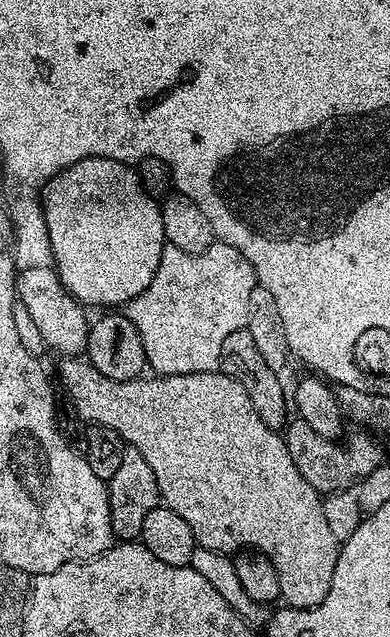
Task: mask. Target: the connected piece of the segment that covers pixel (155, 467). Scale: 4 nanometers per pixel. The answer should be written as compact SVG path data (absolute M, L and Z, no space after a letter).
M64 355L59 360L60 381L64 384L64 389L68 392L68 397L72 400L77 415L92 425L113 429L125 446L136 449L142 455L142 459L146 459L146 463L150 463L150 471L154 471L154 479L158 479L161 502L178 515L182 515L182 519L186 519L190 531L194 531L194 539L199 548L213 549L215 553L232 555L245 547L255 547L259 552L267 555L278 571L280 596L283 604L289 609L312 609L318 603L322 603L322 599L326 599L326 591L330 591L330 579L334 575L334 567L338 563L341 542L336 541L332 532L326 527L322 494L314 487L310 487L310 483L306 483L306 479L302 479L302 471L298 471L294 459L290 459L287 440L277 430L266 427L266 423L262 423L262 419L256 414L254 403L250 403L250 395L246 395L240 381L228 377L221 371L170 375L169 377L144 375L134 381L115 381L106 379L106 375L102 375L102 371L95 369L87 359L81 359L76 355Z

